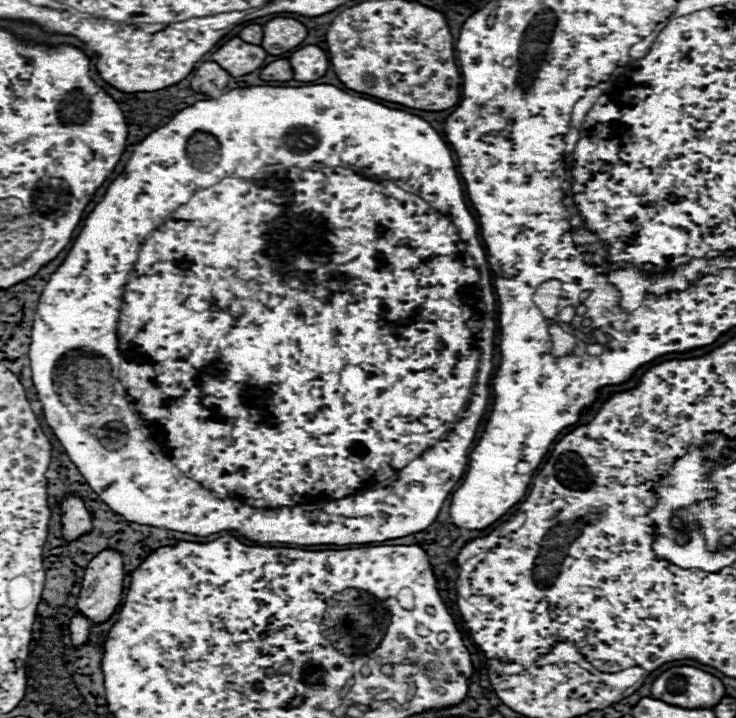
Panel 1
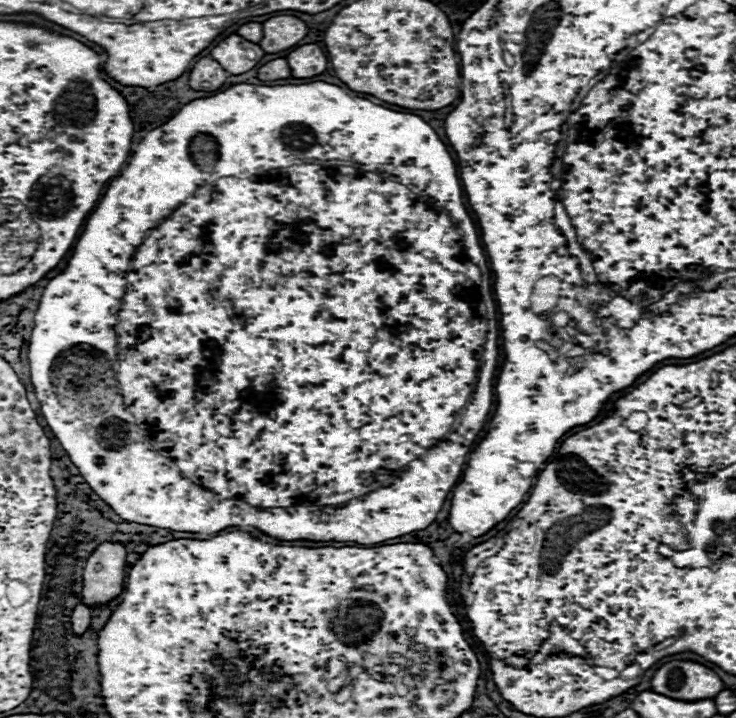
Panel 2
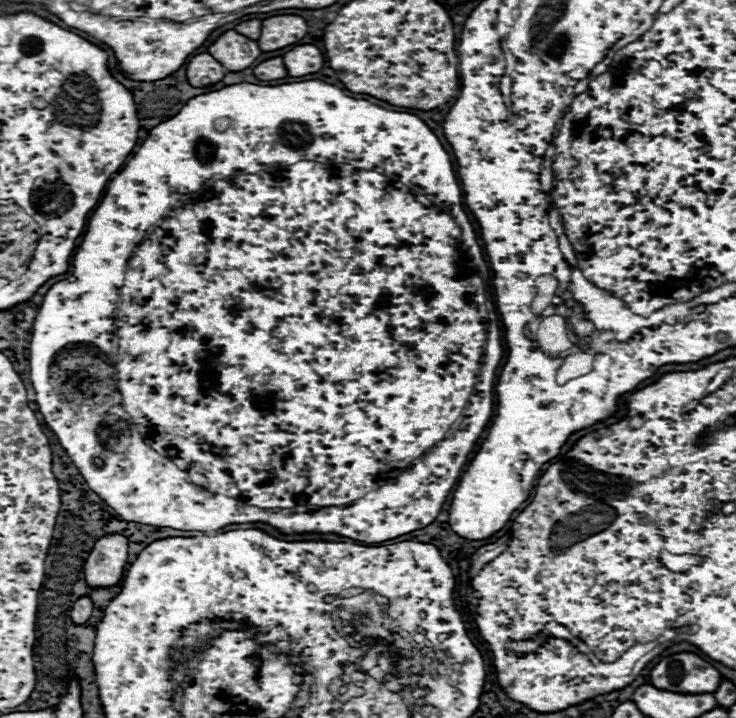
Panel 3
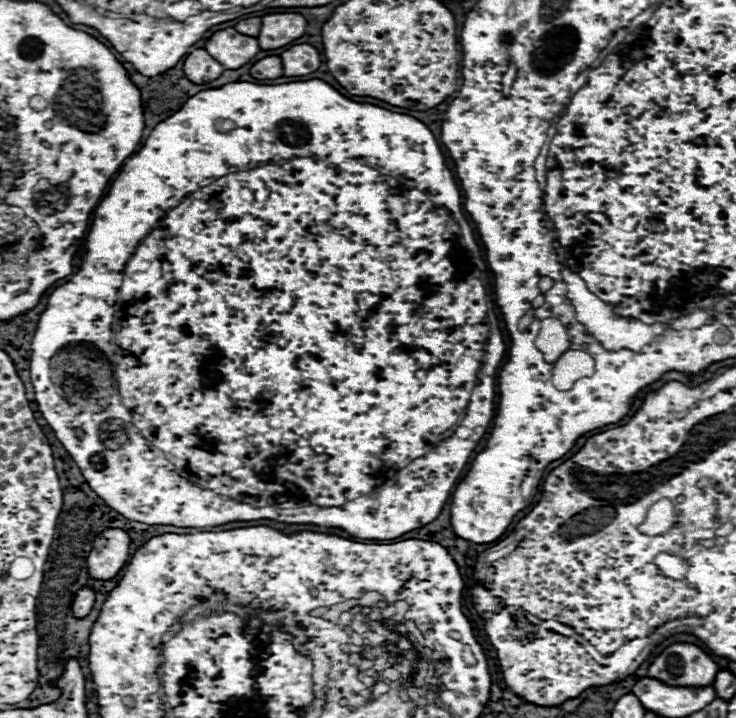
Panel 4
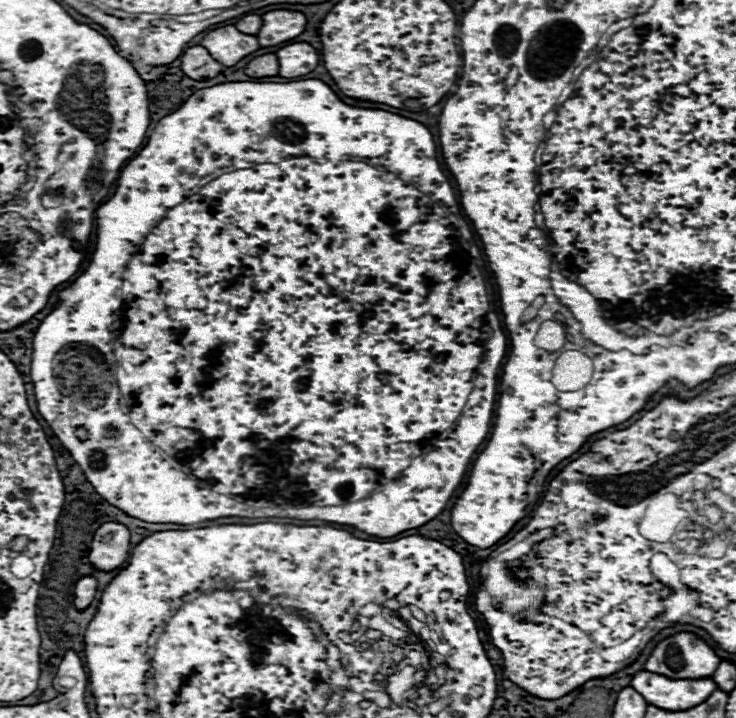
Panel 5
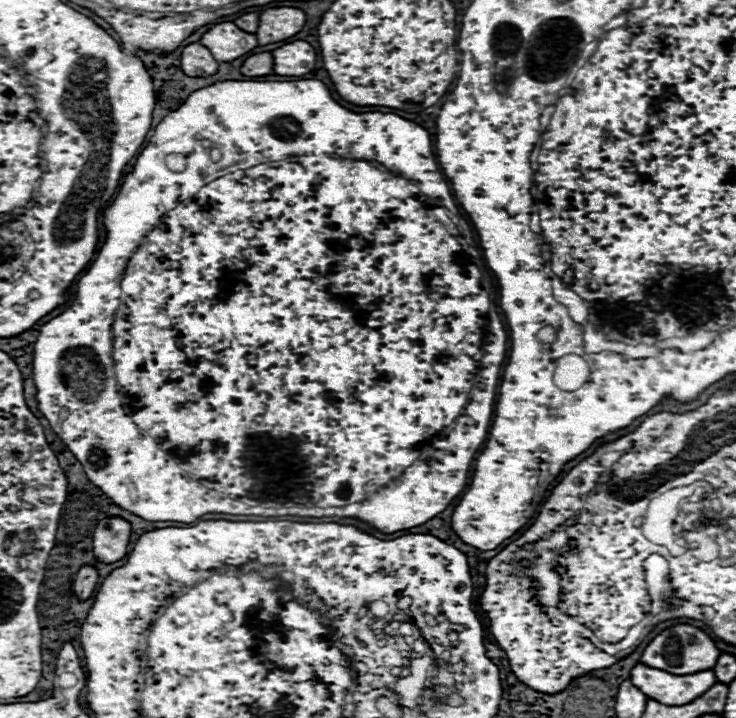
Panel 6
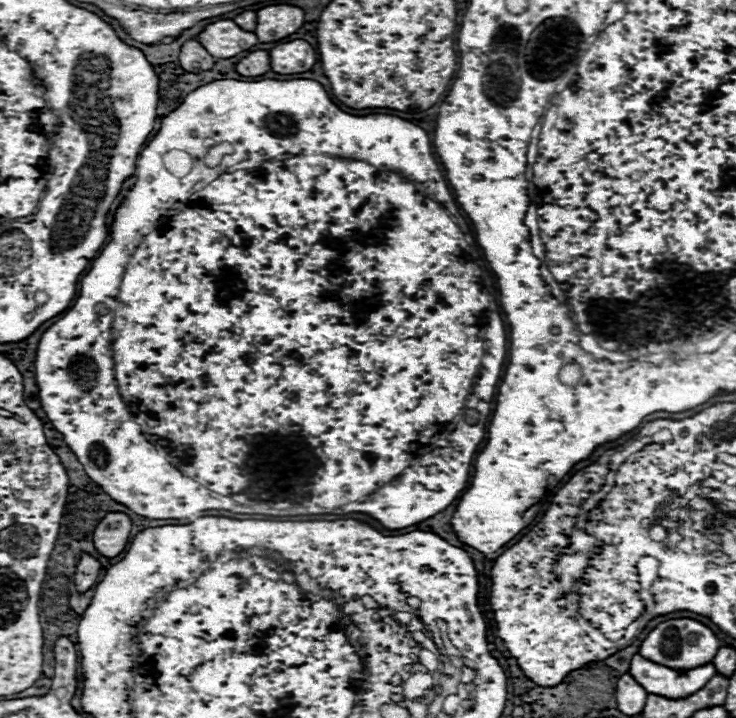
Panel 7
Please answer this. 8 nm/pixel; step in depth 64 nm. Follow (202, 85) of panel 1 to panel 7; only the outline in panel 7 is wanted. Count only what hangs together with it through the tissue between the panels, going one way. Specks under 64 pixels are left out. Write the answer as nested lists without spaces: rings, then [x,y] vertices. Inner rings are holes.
[[[188,40],[180,48],[180,66],[186,72],[206,72],[206,70],[212,70],[214,64],[216,64],[216,58],[208,54],[198,40]]]

